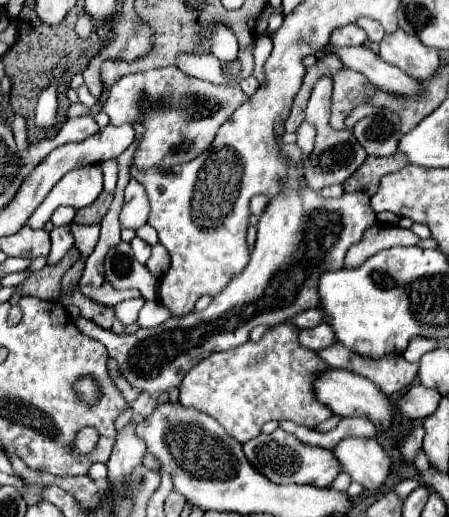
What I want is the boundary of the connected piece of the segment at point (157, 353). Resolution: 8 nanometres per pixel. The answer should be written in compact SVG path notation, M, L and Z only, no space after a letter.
M289 161L289 171L283 179L283 185L285 185L285 189L279 195L271 197L265 213L259 219L257 243L251 251L251 259L249 259L247 267L241 271L241 275L233 277L231 283L219 295L213 297L211 305L205 311L191 311L185 317L171 317L169 321L161 323L159 327L139 329L137 333L131 333L131 335L115 335L111 331L97 327L95 323L91 323L83 317L79 317L75 321L75 325L85 335L101 341L107 347L109 357L113 357L117 361L121 375L135 389L145 391L151 399L157 399L161 393L167 393L169 389L179 387L185 373L195 363L205 359L207 355L211 355L215 351L227 351L227 349L233 349L233 347L245 343L249 339L249 331L253 327L257 327L257 325L273 327L273 325L289 321L293 315L297 315L305 309L319 307L317 287L319 287L321 275L325 271L341 269L347 249L351 245L359 243L363 233L377 223L377 213L373 213L373 209L369 207L369 193L353 191L353 193L343 193L337 199L325 199L305 185L303 173L297 171L295 163L291 163L291 161Z

